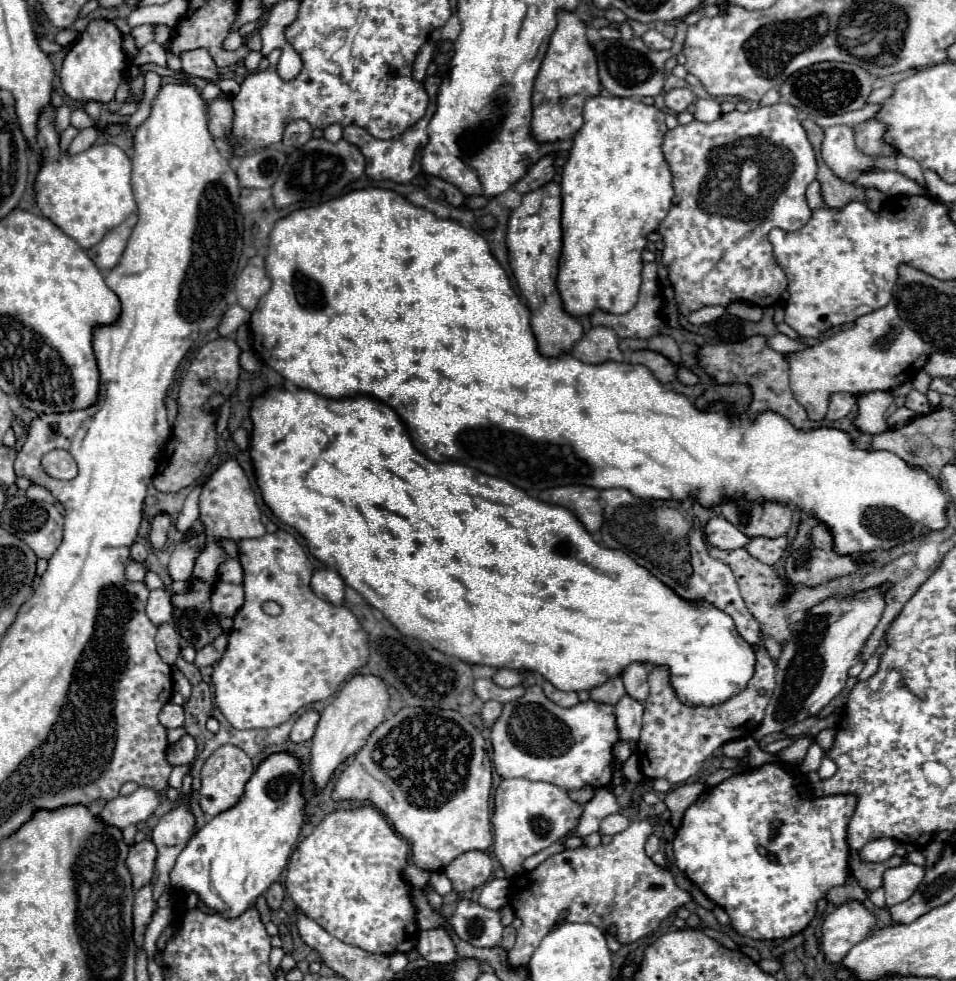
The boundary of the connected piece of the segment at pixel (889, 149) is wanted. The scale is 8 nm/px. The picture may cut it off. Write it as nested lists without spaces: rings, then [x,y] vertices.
[[[875,118],[853,126],[853,132],[855,132],[855,146],[867,156],[897,156],[899,154],[899,150],[893,144],[883,140],[887,132],[887,124]]]

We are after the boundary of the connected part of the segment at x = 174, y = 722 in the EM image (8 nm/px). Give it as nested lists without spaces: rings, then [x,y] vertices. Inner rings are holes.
[[[167,702],[159,714],[159,722],[169,730],[169,728],[181,728],[183,722],[185,722],[185,716],[183,716],[183,708],[173,704],[173,702]]]

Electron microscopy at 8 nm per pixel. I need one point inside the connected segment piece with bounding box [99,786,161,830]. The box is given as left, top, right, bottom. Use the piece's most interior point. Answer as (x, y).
(125, 810)

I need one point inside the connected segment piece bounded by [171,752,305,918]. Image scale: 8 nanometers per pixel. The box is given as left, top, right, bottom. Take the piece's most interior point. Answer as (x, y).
(232, 860)

